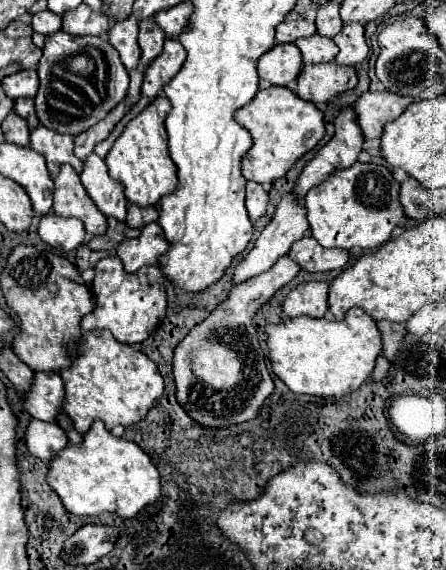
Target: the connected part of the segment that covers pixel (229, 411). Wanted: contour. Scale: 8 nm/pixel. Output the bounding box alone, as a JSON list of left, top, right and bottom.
[176,256,300,428]

